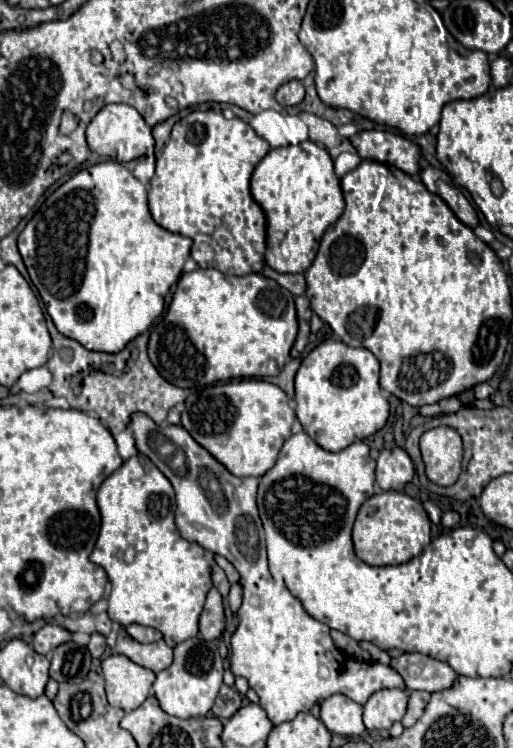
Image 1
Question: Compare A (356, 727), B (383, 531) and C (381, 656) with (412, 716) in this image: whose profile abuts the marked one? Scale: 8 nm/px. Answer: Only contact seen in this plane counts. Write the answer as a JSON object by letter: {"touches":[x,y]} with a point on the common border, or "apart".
{"A":"apart","B":"apart","C":"apart"}

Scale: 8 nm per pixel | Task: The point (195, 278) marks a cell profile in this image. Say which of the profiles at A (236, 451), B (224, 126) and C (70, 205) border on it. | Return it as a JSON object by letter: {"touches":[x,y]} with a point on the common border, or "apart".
{"A":{"touches":[204,386]},"B":{"touches":[227,273]},"C":{"touches":[160,318]}}

